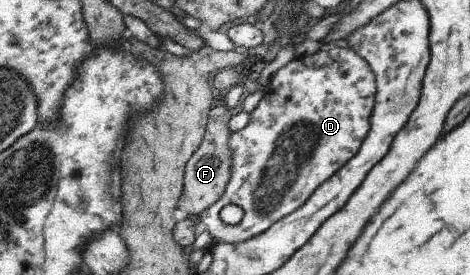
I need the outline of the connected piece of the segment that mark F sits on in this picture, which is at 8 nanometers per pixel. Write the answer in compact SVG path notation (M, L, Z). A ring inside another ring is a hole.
M216 103L211 107L202 140L185 164L183 192L178 199L177 208L187 212L193 219L197 219L205 208L212 206L222 196L224 186L230 178L232 152L228 148L228 138L233 130L226 124L231 118L230 112L226 109L225 106Z

